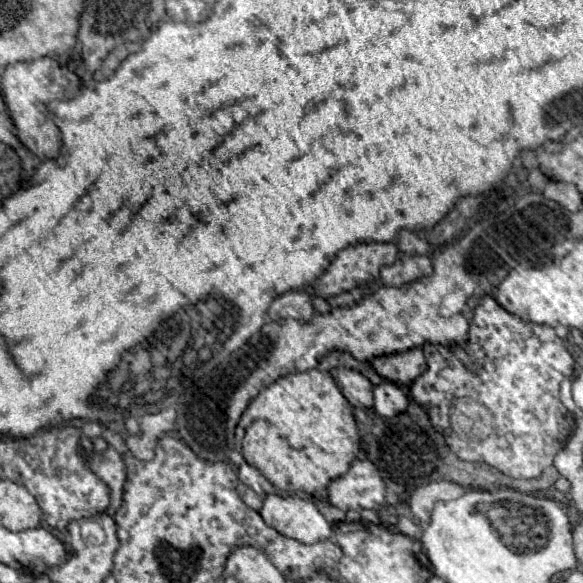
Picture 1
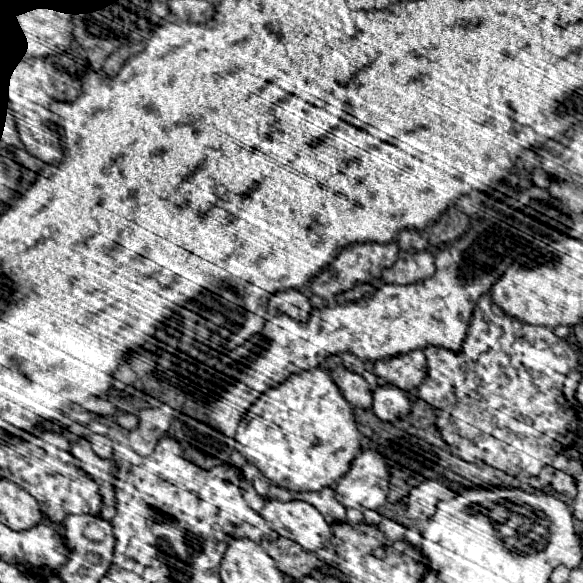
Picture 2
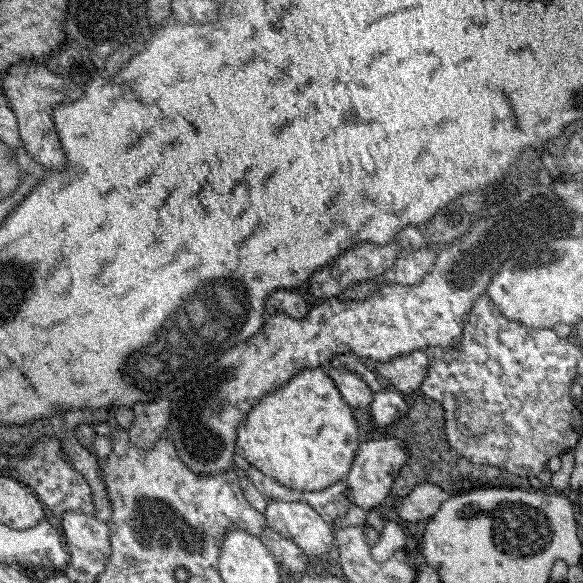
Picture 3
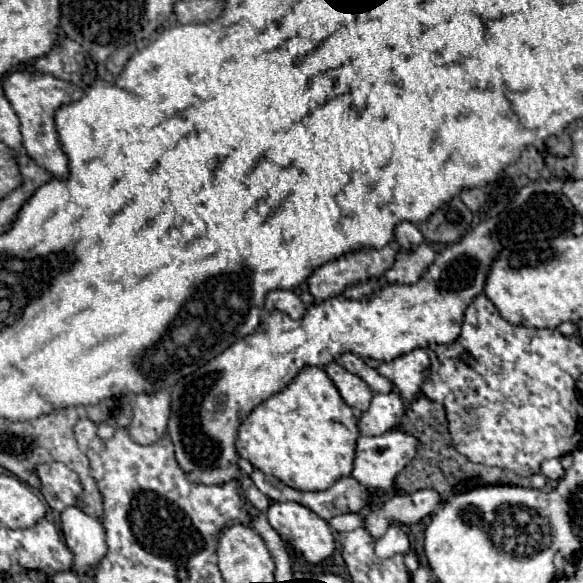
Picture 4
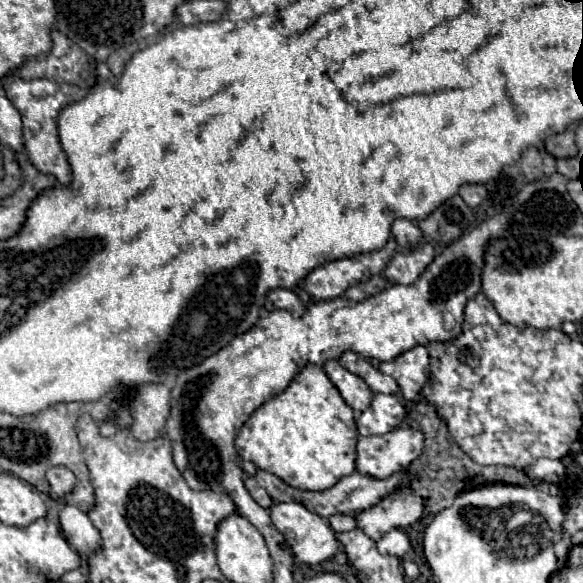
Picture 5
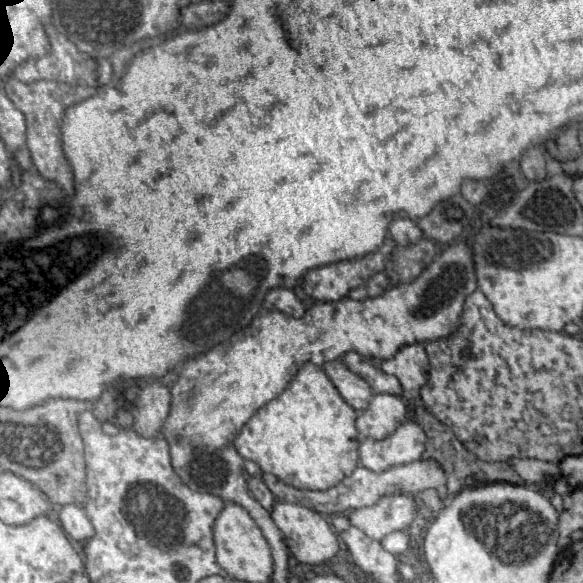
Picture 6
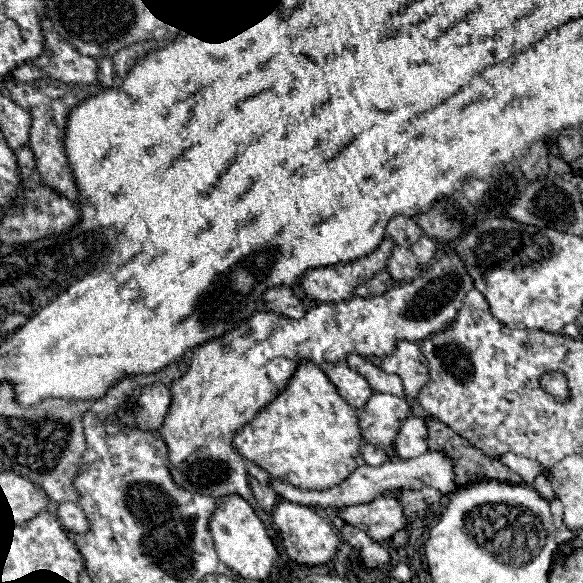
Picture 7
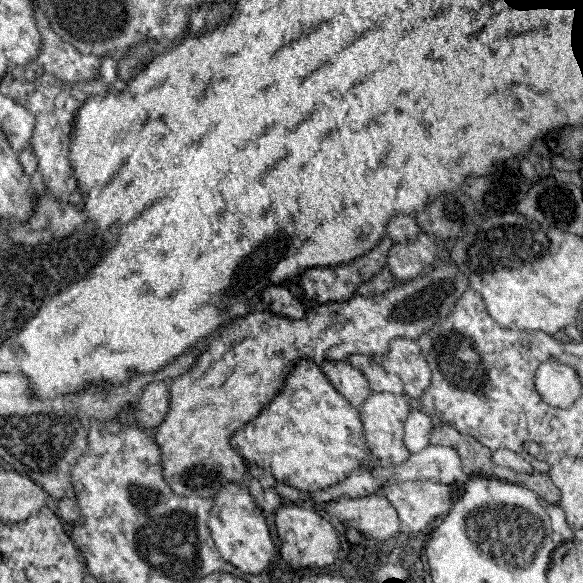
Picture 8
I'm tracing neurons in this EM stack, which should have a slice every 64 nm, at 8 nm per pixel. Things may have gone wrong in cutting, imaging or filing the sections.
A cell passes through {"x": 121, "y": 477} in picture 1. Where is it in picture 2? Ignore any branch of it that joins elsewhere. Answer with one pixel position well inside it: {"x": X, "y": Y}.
{"x": 101, "y": 471}

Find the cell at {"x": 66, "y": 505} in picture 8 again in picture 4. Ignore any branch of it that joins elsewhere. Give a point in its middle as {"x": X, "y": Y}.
{"x": 85, "y": 536}

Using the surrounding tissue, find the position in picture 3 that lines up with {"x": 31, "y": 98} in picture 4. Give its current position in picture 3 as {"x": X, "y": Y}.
{"x": 31, "y": 98}

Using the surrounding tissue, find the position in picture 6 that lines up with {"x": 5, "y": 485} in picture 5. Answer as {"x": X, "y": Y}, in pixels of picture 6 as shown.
{"x": 5, "y": 485}

